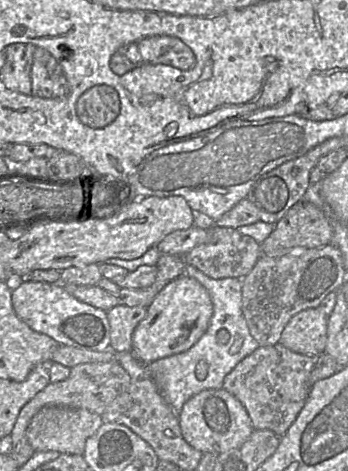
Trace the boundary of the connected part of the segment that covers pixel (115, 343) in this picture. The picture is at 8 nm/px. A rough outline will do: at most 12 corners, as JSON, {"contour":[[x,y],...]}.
{"contour":[[118,305],[106,312],[110,349],[132,351],[132,335],[147,307]]}

